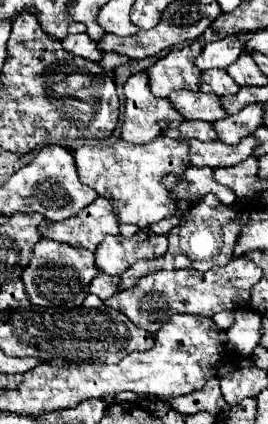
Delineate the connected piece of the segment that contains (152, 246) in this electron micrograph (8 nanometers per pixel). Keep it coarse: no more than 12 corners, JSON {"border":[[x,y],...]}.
{"border":[[149,228],[105,236],[95,264],[121,274],[141,258],[167,252],[167,236]]}

